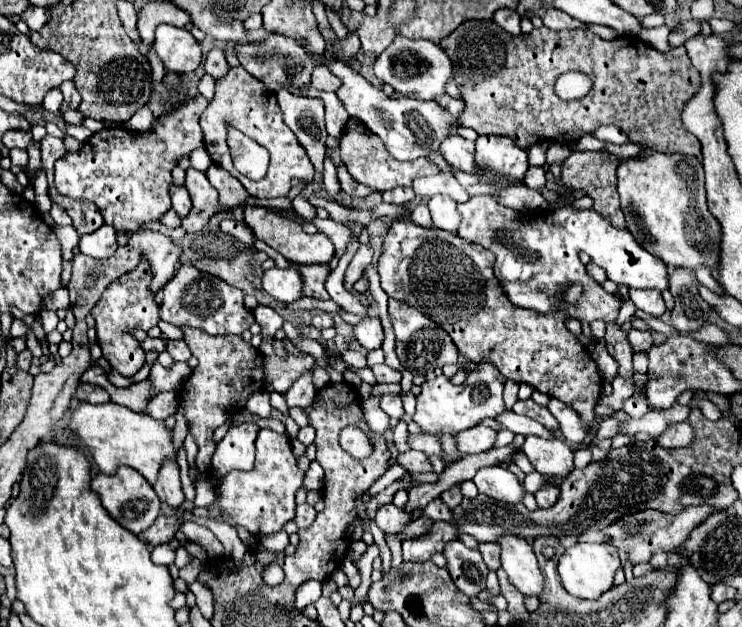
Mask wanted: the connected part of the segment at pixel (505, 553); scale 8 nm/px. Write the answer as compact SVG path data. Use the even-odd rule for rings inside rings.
M500 537L502 569L508 581L526 597L540 597L544 591L544 577L540 573L532 545L524 537Z

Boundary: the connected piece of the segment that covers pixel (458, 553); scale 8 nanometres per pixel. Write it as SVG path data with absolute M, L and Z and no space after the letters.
M460 539L450 541L444 547L444 557L448 561L446 569L450 571L450 577L454 585L466 593L468 597L478 595L486 589L486 575L488 567L476 549L468 549Z

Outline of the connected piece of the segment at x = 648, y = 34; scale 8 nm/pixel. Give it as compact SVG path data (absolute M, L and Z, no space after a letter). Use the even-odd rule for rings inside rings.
M666 25L656 27L656 29L642 29L640 31L640 39L646 41L646 43L650 43L660 53L668 53L672 49L670 43L668 43L668 33L670 33L670 29Z

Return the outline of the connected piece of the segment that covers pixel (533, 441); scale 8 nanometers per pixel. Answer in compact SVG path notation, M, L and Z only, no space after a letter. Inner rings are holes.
M528 435L522 451L536 467L538 473L548 473L548 475L562 475L566 477L572 471L572 449L562 441L562 439L542 439L536 435Z

